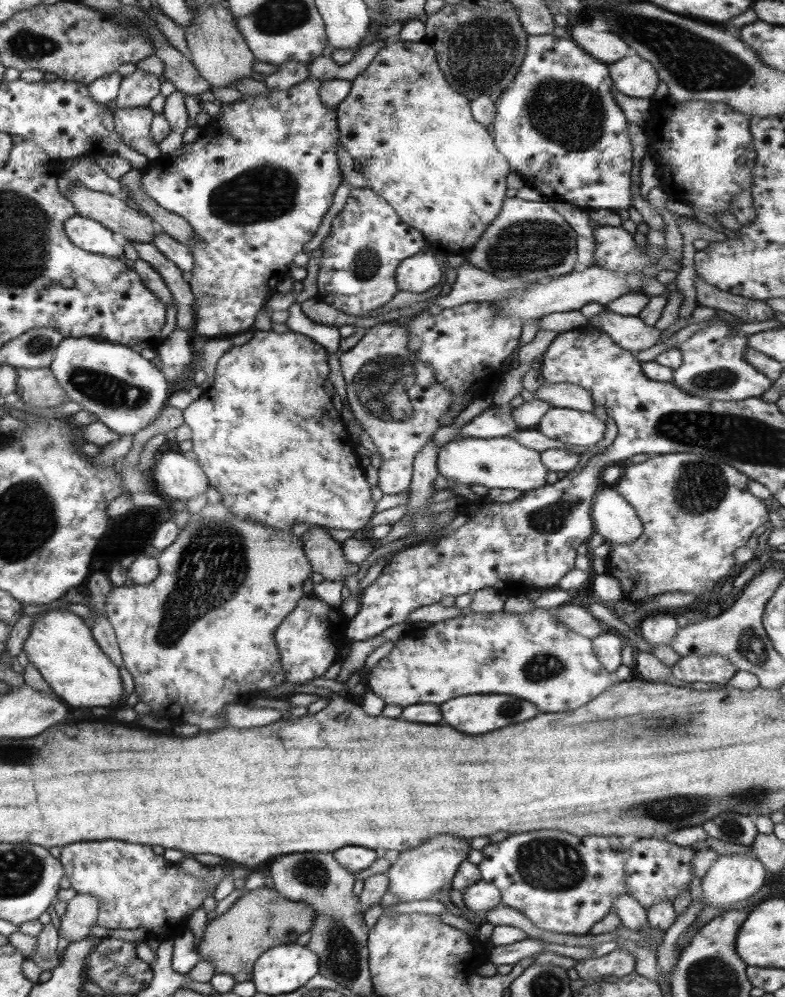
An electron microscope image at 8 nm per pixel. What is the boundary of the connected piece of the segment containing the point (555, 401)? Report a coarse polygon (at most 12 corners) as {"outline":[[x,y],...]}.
{"outline":[[542,382],[533,398],[551,407],[590,412],[589,391],[573,383]]}

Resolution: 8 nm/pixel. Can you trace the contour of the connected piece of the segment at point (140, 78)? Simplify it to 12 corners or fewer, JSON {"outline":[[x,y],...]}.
{"outline":[[136,68],[121,79],[115,109],[148,107],[161,80]]}

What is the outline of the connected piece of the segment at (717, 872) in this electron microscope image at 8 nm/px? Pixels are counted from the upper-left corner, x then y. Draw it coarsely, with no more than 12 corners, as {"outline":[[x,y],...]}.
{"outline":[[751,854],[721,856],[701,877],[705,905],[729,908],[765,885]]}

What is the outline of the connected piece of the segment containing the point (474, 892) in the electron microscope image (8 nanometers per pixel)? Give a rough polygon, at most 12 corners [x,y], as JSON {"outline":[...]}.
{"outline":[[481,880],[462,890],[465,908],[483,921],[501,903],[500,892]]}

